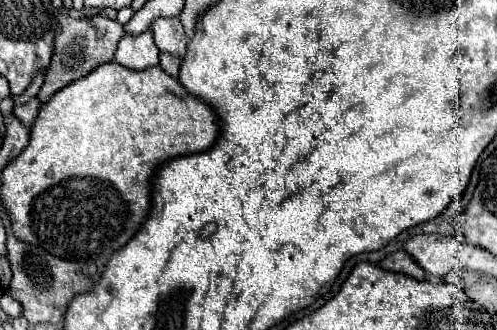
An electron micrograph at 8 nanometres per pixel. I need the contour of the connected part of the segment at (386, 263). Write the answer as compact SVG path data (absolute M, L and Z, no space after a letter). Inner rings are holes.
M403 249L387 255L385 259L379 261L379 265L383 269L389 269L389 271L395 271L395 273L403 273L403 275L409 275L413 279L425 279L425 271L413 261L413 257L409 253L405 253Z

